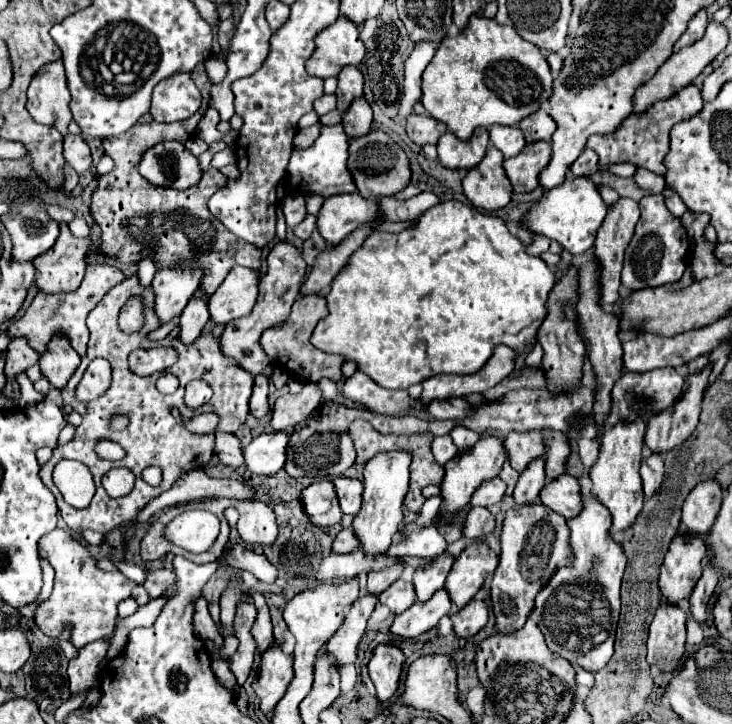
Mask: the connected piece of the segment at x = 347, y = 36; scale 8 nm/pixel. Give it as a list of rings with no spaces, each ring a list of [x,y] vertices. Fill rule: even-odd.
[[[339,17],[333,27],[323,29],[315,37],[315,43],[317,49],[309,59],[309,73],[321,79],[337,77],[343,67],[357,67],[365,59],[365,45],[359,39],[359,31],[345,17]]]

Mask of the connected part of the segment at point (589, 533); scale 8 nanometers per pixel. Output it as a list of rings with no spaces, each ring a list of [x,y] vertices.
[[[585,495],[583,501],[585,501],[585,509],[575,519],[567,521],[571,529],[571,547],[575,551],[575,561],[569,567],[561,567],[551,577],[549,585],[537,595],[531,619],[537,621],[539,629],[545,635],[547,647],[553,653],[567,659],[573,665],[579,665],[591,673],[597,673],[609,663],[613,655],[613,641],[615,641],[615,629],[617,629],[619,607],[621,607],[619,589],[621,589],[621,577],[623,577],[627,561],[625,561],[625,553],[621,545],[617,545],[615,541],[609,541],[609,521],[611,521],[609,509],[605,509],[605,505],[601,505],[591,495]]]

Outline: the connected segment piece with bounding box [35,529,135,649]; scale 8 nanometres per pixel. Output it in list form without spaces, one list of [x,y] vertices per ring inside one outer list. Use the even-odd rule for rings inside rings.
[[[53,529],[51,533],[41,537],[39,555],[45,561],[49,561],[49,565],[55,569],[53,595],[49,601],[39,605],[35,615],[35,623],[39,625],[39,629],[49,637],[57,637],[65,621],[73,623],[75,627],[73,645],[77,649],[113,633],[115,621],[117,621],[117,605],[131,595],[131,589],[135,587],[135,583],[129,581],[119,571],[115,573],[101,571],[97,567],[97,561],[91,557],[91,553],[81,541],[74,539],[63,529]]]

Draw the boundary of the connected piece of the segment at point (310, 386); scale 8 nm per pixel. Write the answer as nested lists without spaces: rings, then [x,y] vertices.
[[[305,383],[303,391],[297,395],[283,395],[275,401],[273,413],[271,413],[271,427],[275,431],[285,431],[287,427],[295,427],[297,423],[305,421],[321,403],[319,397],[319,385],[317,383]]]

